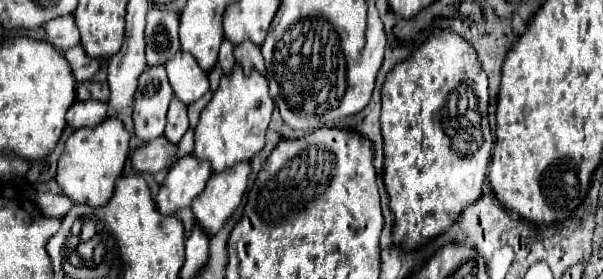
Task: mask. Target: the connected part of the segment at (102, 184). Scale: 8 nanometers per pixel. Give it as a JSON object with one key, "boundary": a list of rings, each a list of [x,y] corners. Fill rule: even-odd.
{"boundary":[[[107,117],[95,127],[77,129],[65,143],[65,151],[57,165],[57,183],[73,203],[83,203],[91,207],[101,207],[109,201],[115,189],[117,177],[123,173],[129,155],[131,135],[123,127],[121,119]]]}

